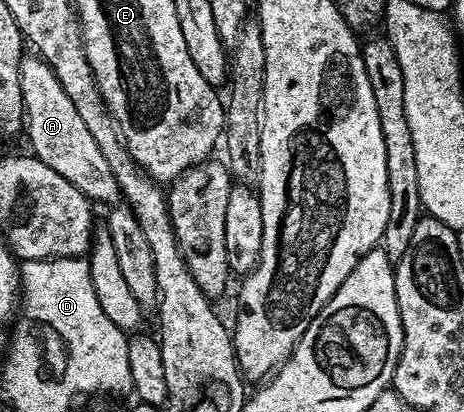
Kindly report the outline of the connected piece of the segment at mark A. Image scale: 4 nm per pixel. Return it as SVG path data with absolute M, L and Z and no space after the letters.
M36 55L23 56L21 63L21 96L24 97L26 121L24 131L26 138L30 141L31 152L38 159L48 165L50 169L59 173L60 177L65 177L72 185L76 186L88 200L92 203L100 201L105 205L116 205L121 202L121 191L119 183L116 181L112 167L101 153L99 145L93 140L92 133L88 130L88 125L81 120L80 113L76 110L76 105L69 100L67 93L60 86L60 81L43 60Z

